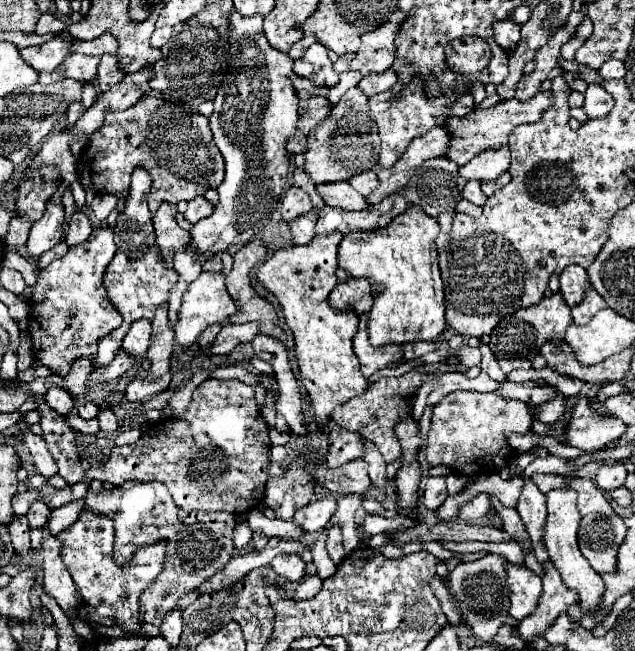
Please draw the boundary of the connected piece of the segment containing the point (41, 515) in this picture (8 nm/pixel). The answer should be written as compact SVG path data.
M36 500L36 502L30 506L30 512L26 514L30 528L40 528L40 526L44 526L46 520L48 520L48 516L50 516L50 508L48 508L46 502L42 502L42 500Z

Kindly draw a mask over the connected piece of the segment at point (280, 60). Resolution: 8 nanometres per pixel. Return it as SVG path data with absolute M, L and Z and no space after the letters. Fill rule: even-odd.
M232 46L230 48L230 66L228 66L224 82L220 84L218 96L214 98L214 114L210 116L210 128L214 134L214 142L226 162L226 176L224 176L224 182L218 186L220 202L216 206L216 212L194 224L194 228L190 232L192 234L190 250L178 252L174 256L174 270L178 272L180 280L170 290L170 298L168 298L170 328L174 328L178 322L178 308L180 308L182 294L194 282L194 278L198 278L202 272L200 264L204 260L198 258L198 254L220 254L220 250L224 250L224 246L228 250L236 252L236 248L240 248L246 242L256 240L256 238L264 240L268 244L268 248L280 250L280 248L288 246L290 228L278 216L280 216L282 190L288 182L288 170L290 170L290 154L286 152L286 142L292 134L296 134L296 124L298 124L296 90L288 78L288 74L292 72L292 64L294 64L294 60L286 52L278 52L272 46Z

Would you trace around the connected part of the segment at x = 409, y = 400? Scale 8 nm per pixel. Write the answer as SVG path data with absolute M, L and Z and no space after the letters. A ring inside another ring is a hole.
M418 368L406 372L404 376L392 376L392 378L382 376L368 388L366 394L356 396L356 398L348 400L346 404L338 406L332 412L332 420L346 430L360 432L366 440L370 440L382 452L384 460L390 464L402 452L400 440L396 438L396 430L394 430L396 422L400 422L400 418L406 418L412 414L412 406L414 406L418 388L422 386L422 380L424 380L424 374Z

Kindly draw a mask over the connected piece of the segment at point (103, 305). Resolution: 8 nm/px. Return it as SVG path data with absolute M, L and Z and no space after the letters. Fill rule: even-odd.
M96 228L92 230L88 242L68 248L64 258L52 262L48 268L38 272L38 280L32 288L34 296L30 312L36 334L30 336L34 342L36 358L58 376L68 374L74 358L94 356L98 340L116 326L120 326L120 314L110 304L102 286L102 274L114 254L114 230Z

